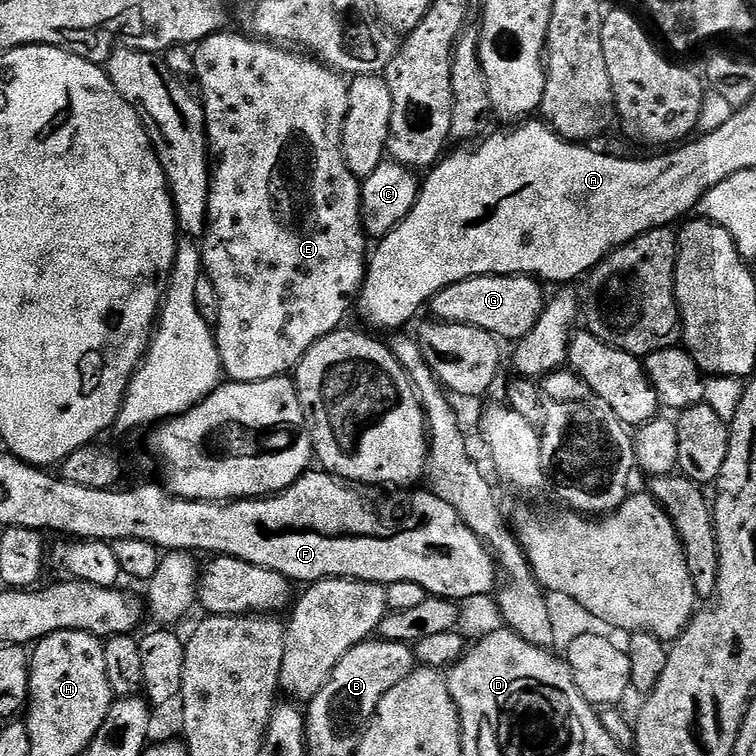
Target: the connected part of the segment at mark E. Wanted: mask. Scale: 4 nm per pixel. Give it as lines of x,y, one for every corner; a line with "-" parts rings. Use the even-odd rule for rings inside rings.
221,30
207,36
205,40
201,40
195,45
194,55
196,57
196,74
195,79
200,80
200,88
204,91
202,95
202,107
204,109
204,128
208,131
208,158
210,164
210,179
208,182
208,223
204,229
202,237
202,255
204,257
203,275
210,278
210,282
214,282
214,290
218,290
218,318
214,325
214,335
216,345
220,351
220,362
222,372
229,381
238,384
253,384
254,382
262,382
266,378
274,378
275,376
283,376
291,373
299,364
300,360
306,354
306,350
310,350
310,346
314,346
314,342
318,342
322,338
326,338
330,333
337,331
341,327
340,324
344,320
344,315
348,311
353,311
354,305
357,303
360,290
364,287
364,273
366,265
370,259
370,240
364,235
364,227
362,226
362,218
360,217
360,185
361,181
356,179
356,175
346,166
344,155
340,149
340,131
344,125
346,118
346,110
348,109
348,86
349,81
345,79
339,72
329,68
326,64
321,64
319,60
299,51
289,50
287,47
279,44
270,44
267,40
255,39
243,31
228,32
229,30

